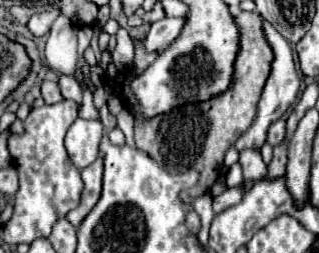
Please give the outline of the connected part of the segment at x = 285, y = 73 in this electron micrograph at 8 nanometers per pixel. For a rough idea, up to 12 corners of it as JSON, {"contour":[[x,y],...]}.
{"contour":[[263,22],[275,52],[257,118],[235,142],[237,150],[261,150],[269,126],[299,96],[291,46]]}

